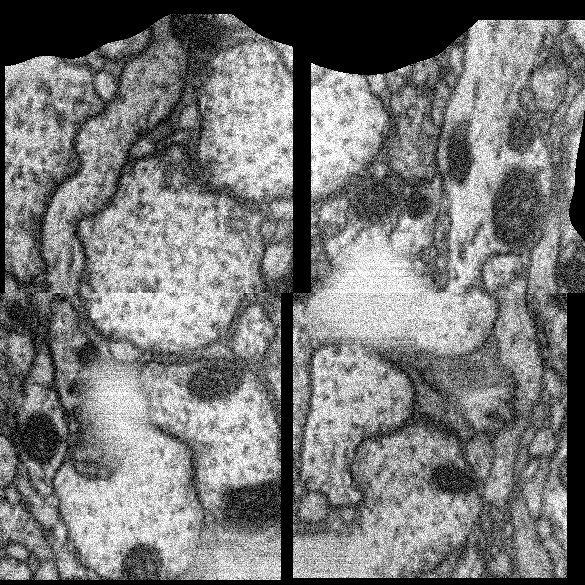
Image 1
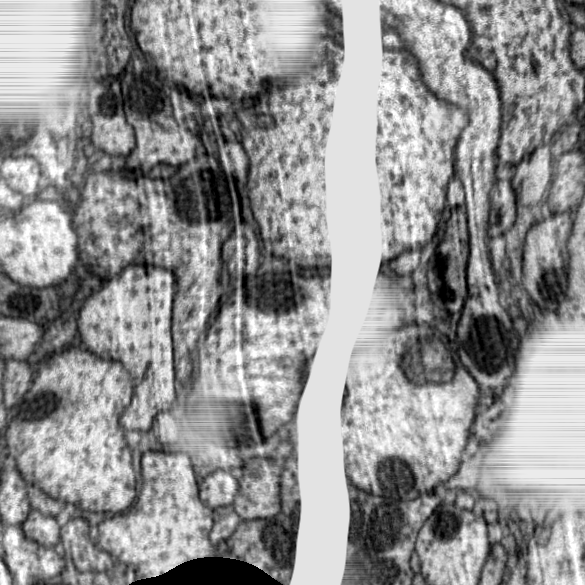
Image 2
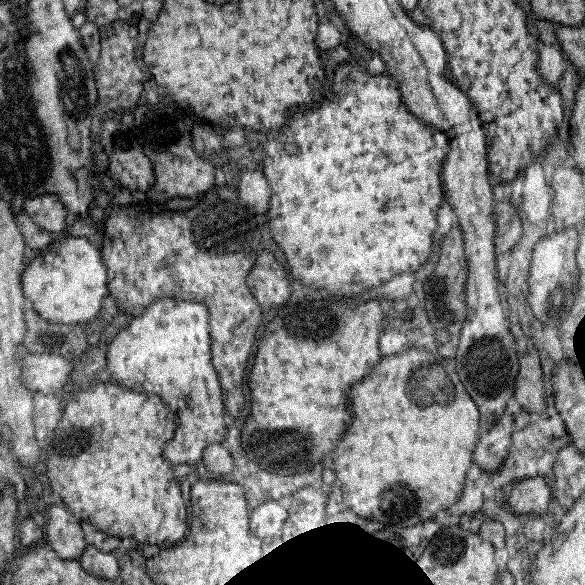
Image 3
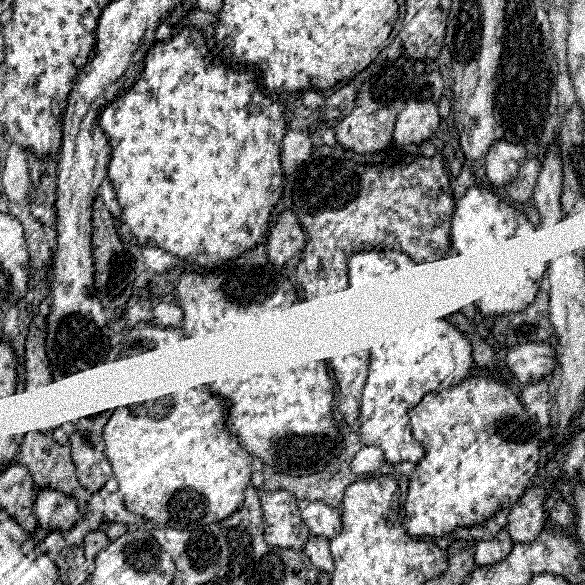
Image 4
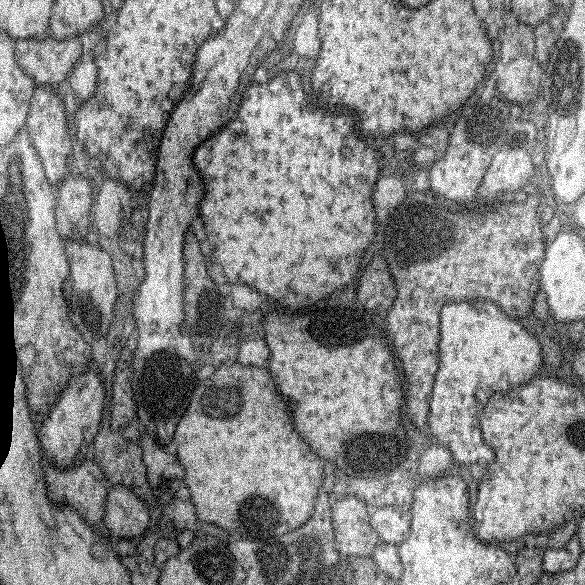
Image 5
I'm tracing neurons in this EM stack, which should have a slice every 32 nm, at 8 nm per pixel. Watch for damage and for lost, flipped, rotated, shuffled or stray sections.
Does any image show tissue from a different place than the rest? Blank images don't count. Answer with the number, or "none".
none

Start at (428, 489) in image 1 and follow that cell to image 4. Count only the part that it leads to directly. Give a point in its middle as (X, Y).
(480, 453)

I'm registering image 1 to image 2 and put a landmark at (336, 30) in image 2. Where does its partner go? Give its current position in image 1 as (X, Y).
(162, 138)

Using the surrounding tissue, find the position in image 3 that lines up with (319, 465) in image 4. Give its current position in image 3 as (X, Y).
(267, 463)

